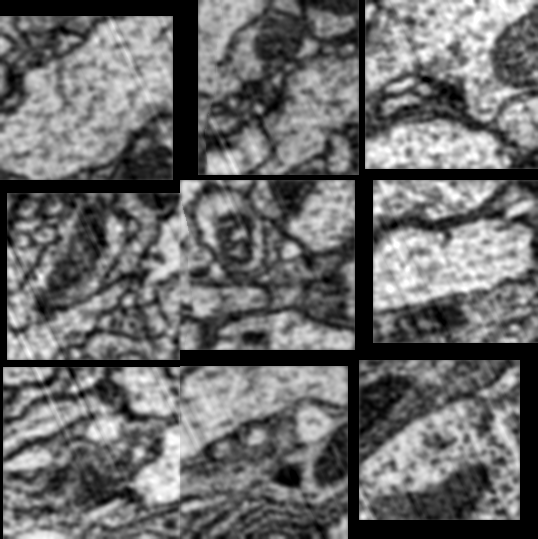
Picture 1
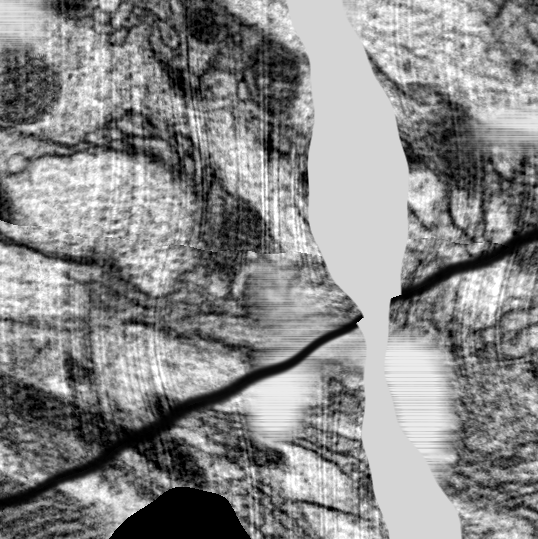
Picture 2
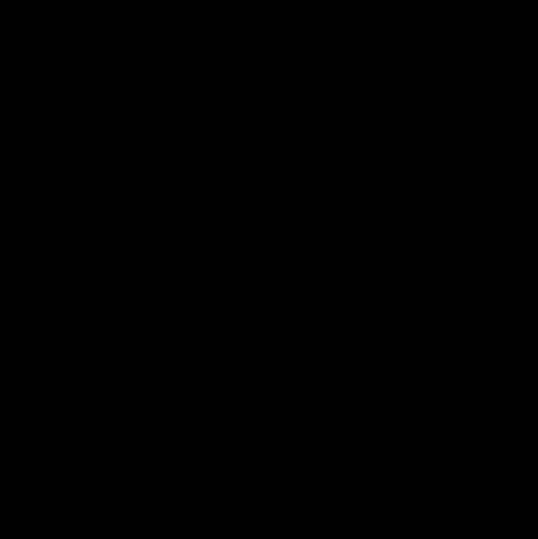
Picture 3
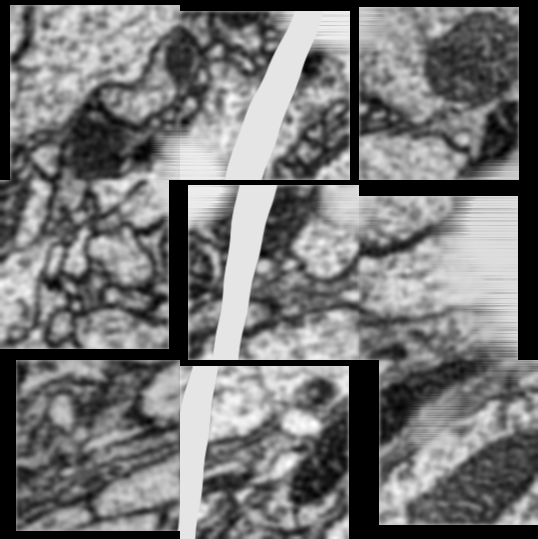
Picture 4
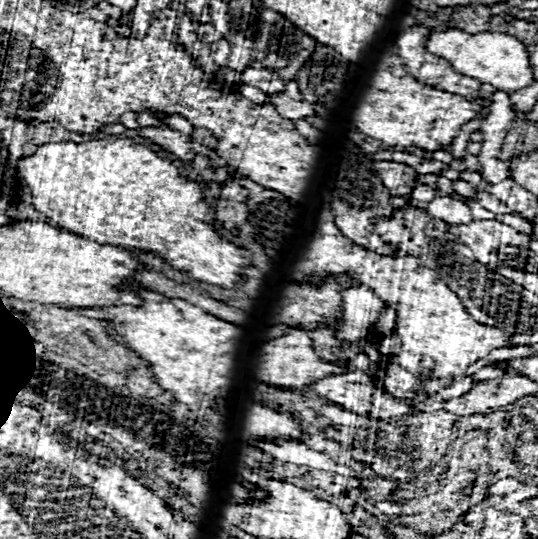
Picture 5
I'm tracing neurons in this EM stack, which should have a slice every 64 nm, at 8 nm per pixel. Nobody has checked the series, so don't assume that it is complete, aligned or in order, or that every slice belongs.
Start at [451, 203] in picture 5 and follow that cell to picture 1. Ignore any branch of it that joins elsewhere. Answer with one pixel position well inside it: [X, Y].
[45, 235]

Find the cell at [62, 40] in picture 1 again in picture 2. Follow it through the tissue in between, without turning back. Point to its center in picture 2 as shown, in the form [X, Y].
[513, 14]

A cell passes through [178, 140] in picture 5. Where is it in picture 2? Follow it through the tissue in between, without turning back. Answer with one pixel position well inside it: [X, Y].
[156, 146]

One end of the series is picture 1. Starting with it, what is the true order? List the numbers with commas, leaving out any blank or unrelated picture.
1, 4, 2, 5

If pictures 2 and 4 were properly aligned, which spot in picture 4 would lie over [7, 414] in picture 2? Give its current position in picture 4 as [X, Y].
[508, 371]

